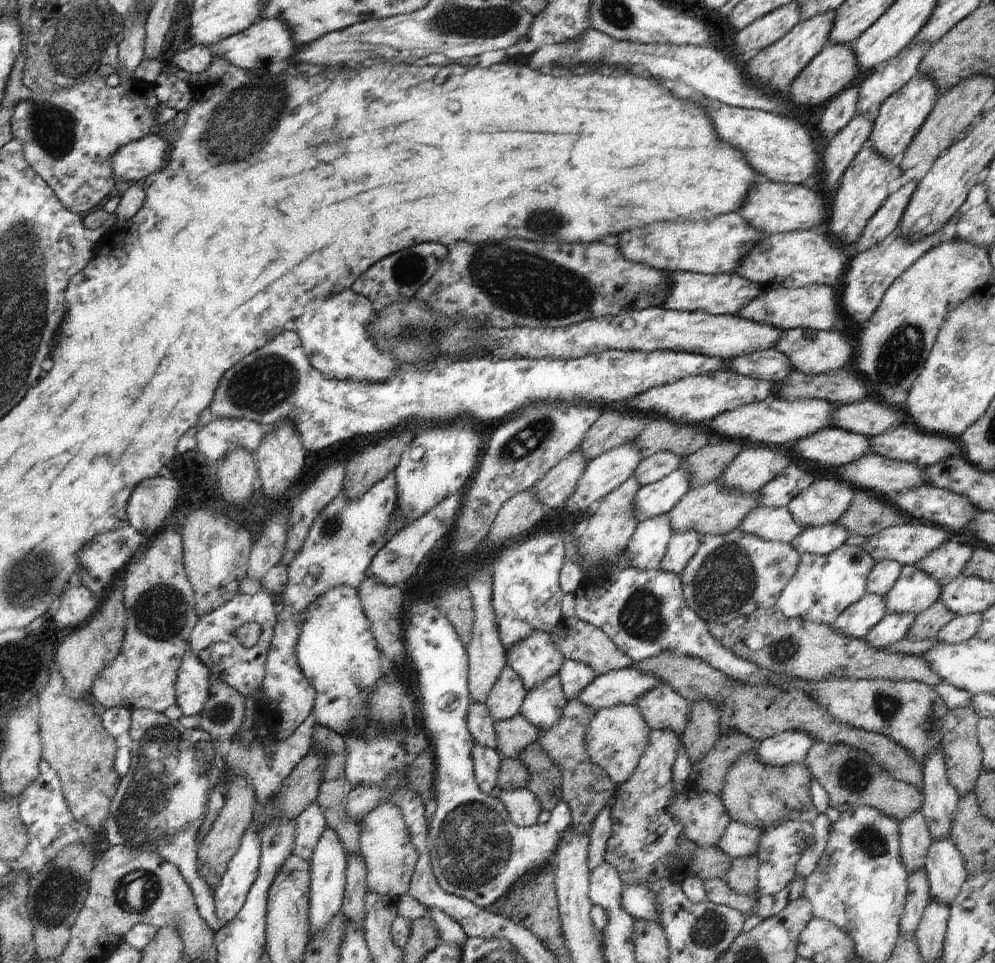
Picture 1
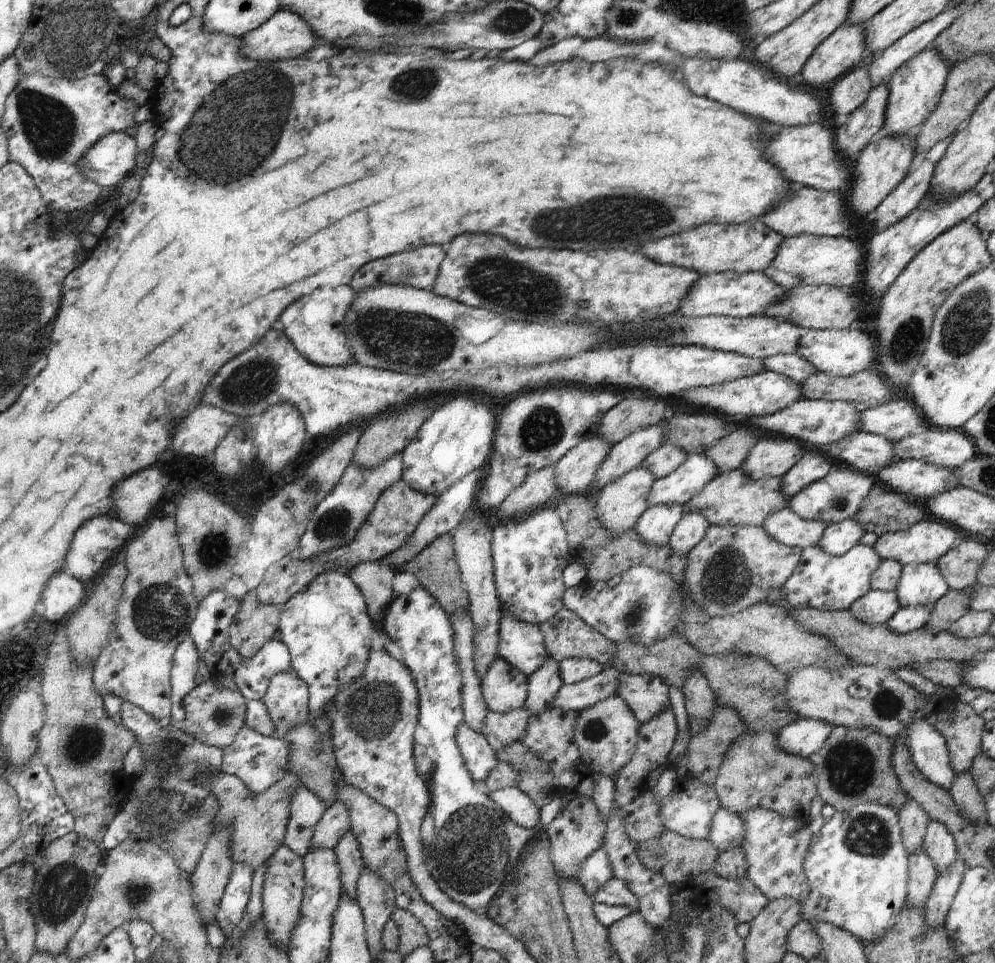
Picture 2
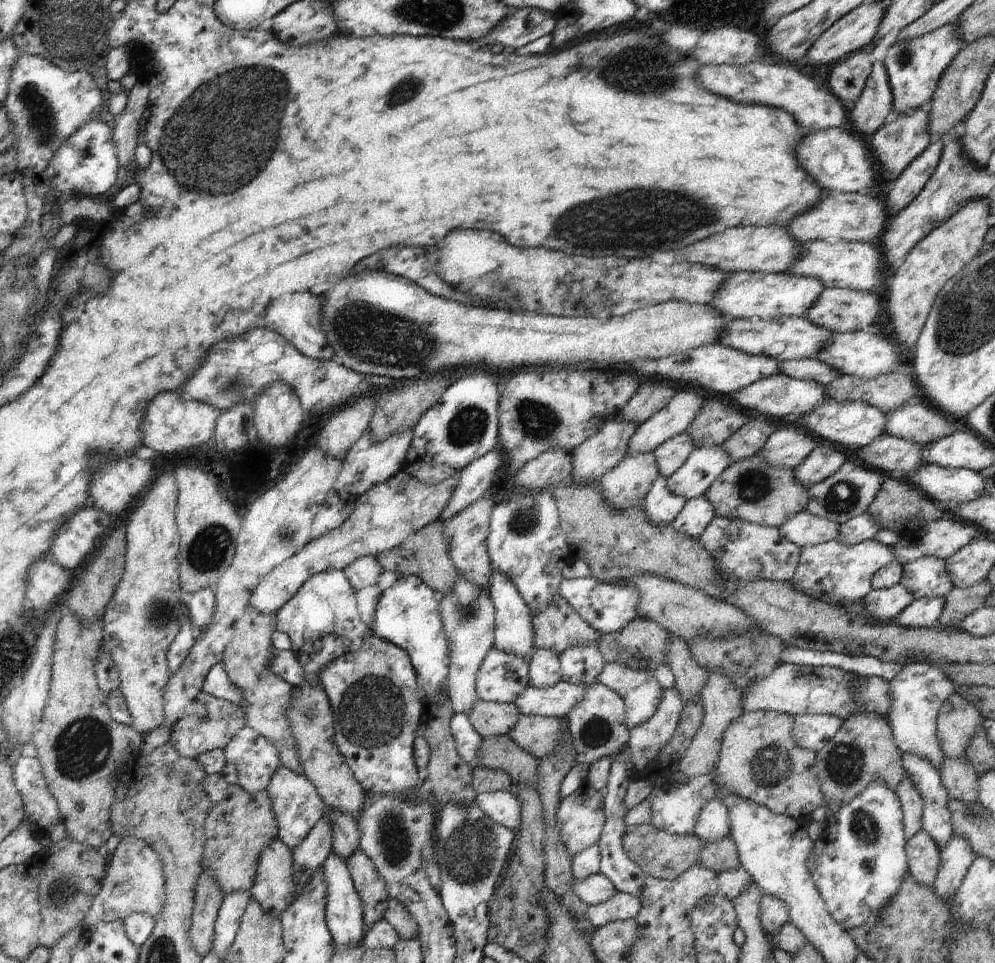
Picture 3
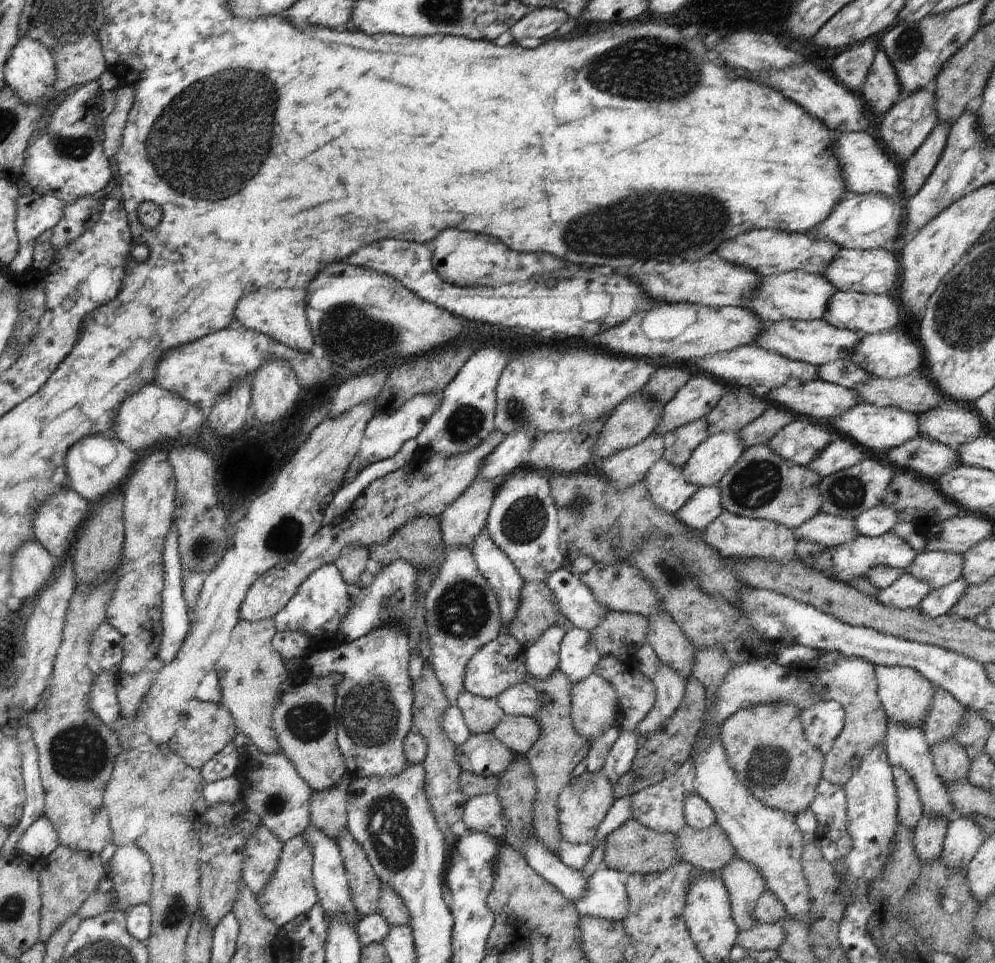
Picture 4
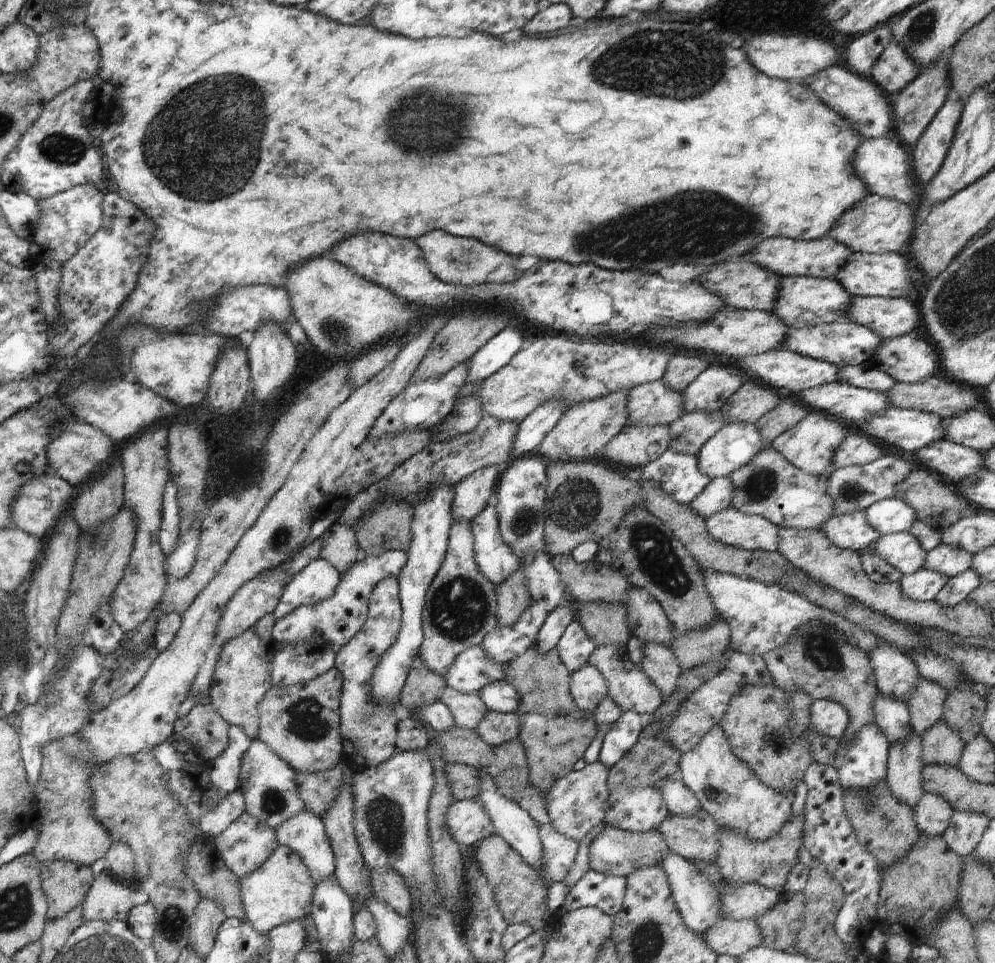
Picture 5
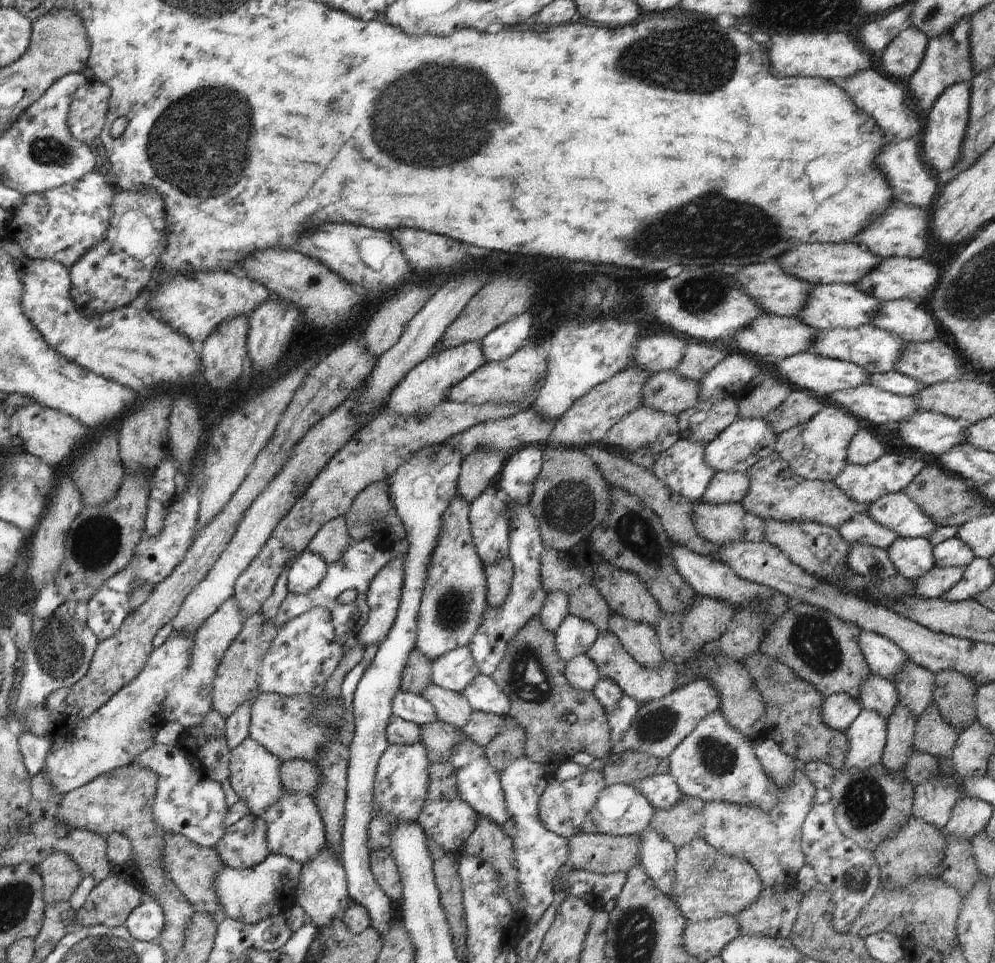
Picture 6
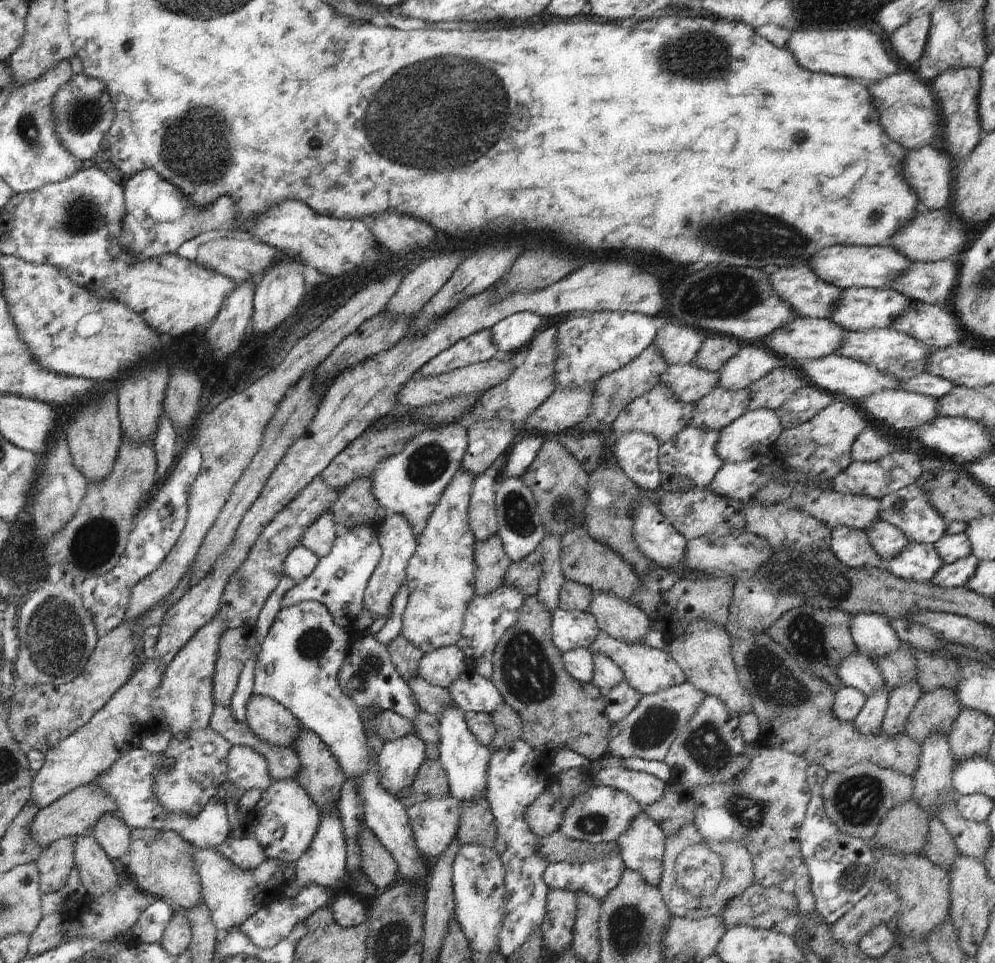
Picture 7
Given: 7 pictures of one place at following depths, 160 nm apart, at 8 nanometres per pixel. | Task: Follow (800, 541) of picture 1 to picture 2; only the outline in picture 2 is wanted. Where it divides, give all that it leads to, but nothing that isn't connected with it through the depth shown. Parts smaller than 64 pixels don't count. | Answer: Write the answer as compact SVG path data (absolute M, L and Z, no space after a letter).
M854 520L829 523L816 546L831 555L841 555L859 543L865 530Z

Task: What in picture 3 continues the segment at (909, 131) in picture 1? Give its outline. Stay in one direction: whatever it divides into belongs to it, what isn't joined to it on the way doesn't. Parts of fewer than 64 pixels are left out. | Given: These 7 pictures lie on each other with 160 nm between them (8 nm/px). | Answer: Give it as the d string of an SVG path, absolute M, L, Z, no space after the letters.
M954 20L923 37L900 41L890 46L883 62L892 89L893 110L900 115L920 107L930 106L942 73L950 66L964 45L961 36L957 33L957 22Z

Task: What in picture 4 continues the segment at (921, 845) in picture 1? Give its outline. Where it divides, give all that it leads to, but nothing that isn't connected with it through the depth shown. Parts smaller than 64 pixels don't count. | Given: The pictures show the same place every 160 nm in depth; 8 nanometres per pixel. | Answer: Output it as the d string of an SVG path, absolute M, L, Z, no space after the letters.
M892 767L892 770L898 797L898 820L908 830L913 831L918 821L924 816L918 789L903 768Z

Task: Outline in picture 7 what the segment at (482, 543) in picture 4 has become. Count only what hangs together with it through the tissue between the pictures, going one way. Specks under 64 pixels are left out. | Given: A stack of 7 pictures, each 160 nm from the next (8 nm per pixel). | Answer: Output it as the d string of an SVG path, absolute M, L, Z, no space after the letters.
M504 454L499 456L481 475L474 477L468 507L469 530L476 541L485 541L499 534L495 509L495 488L506 466Z

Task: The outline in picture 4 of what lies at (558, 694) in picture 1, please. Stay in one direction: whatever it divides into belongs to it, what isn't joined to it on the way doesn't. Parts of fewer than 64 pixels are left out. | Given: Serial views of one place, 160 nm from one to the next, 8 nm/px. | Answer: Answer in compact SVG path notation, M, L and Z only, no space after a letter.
M552 625L544 634L524 650L526 673L544 681L559 668L559 648L565 630Z

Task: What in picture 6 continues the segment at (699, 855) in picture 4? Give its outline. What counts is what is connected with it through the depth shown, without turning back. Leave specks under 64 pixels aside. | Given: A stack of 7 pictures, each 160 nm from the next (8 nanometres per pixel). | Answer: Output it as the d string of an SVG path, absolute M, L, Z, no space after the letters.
M684 795L674 807L670 807L669 809L656 809L652 820L649 822L649 828L654 829L679 849L681 846L698 838L701 833L704 807L705 802L703 800Z

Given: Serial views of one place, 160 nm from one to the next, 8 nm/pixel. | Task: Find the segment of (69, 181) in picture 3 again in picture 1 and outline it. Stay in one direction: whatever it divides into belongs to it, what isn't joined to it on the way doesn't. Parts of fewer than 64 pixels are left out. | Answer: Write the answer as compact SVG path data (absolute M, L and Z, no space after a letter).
M158 134L146 135L139 141L132 141L121 146L109 160L116 180L132 180L142 182L147 176L158 171L163 171L169 159L170 143Z

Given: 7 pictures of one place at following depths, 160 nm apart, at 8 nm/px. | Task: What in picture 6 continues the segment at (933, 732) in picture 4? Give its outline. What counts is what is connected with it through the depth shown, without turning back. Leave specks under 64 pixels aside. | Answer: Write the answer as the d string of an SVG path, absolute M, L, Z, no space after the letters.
M914 661L905 662L893 683L898 691L900 702L906 704L916 720L926 707L935 704L933 698L936 688L935 674L918 666Z

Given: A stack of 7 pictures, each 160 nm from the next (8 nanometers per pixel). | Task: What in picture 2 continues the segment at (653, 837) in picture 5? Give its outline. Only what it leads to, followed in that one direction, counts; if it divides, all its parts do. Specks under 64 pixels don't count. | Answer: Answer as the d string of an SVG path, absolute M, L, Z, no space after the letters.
M664 831L658 839L649 840L636 847L638 858L646 868L659 872L671 884L678 885L692 876L713 870L720 851L709 839L687 839L674 831Z

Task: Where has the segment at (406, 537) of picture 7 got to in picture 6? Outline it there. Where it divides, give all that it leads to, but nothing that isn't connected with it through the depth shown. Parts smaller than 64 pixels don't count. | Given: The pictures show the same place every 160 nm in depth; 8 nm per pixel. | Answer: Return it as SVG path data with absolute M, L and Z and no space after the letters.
M404 538L402 541L398 541L394 544L392 551L395 552L395 557L384 568L380 569L380 572L376 573L376 576L372 579L367 592L367 603L369 604L369 617L366 624L358 631L356 635L356 642L353 645L343 645L343 652L346 653L351 648L354 648L356 644L366 647L370 644L378 644L386 635L394 624L397 617L397 610L400 604L400 595L403 585L403 562L405 561L405 554L408 550L409 542Z

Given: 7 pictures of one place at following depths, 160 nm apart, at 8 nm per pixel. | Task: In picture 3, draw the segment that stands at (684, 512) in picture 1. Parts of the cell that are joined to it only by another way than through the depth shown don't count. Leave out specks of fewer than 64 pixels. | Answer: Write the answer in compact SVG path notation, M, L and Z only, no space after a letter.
M758 455L733 462L703 496L712 503L716 517L779 528L791 514L805 510L807 490L797 481L793 469L769 465Z

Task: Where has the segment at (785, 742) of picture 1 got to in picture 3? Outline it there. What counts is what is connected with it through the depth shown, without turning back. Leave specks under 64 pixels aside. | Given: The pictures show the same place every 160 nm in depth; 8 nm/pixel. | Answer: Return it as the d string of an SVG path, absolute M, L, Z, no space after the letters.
M798 715L793 722L791 735L799 747L817 753L834 738L843 722L834 715Z

